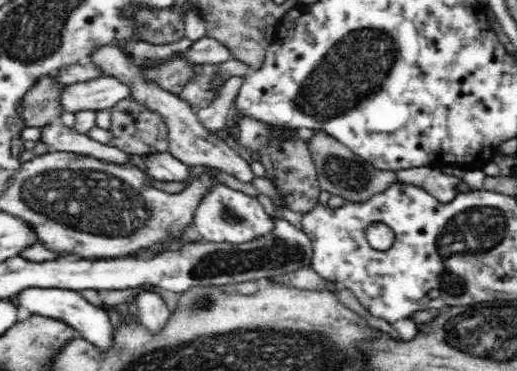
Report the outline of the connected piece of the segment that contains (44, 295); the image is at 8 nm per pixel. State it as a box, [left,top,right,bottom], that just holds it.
[20,289,114,351]

